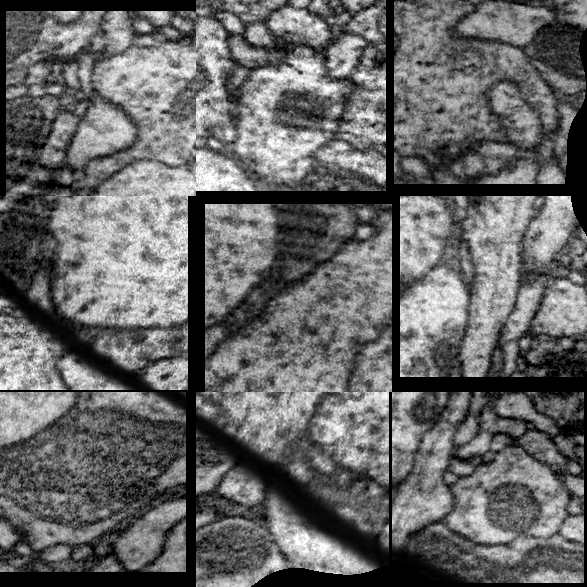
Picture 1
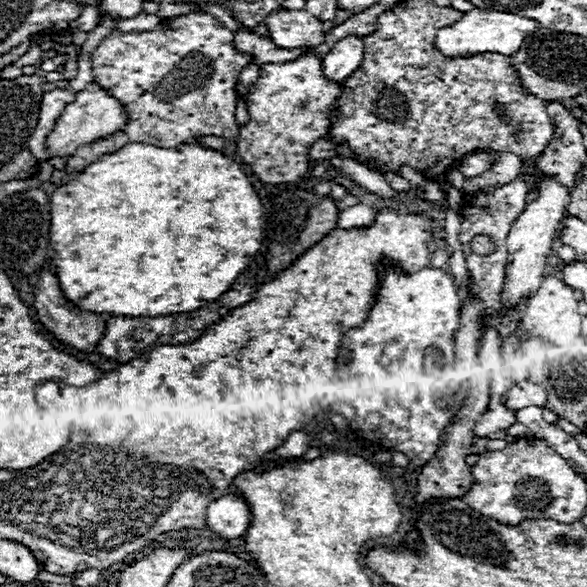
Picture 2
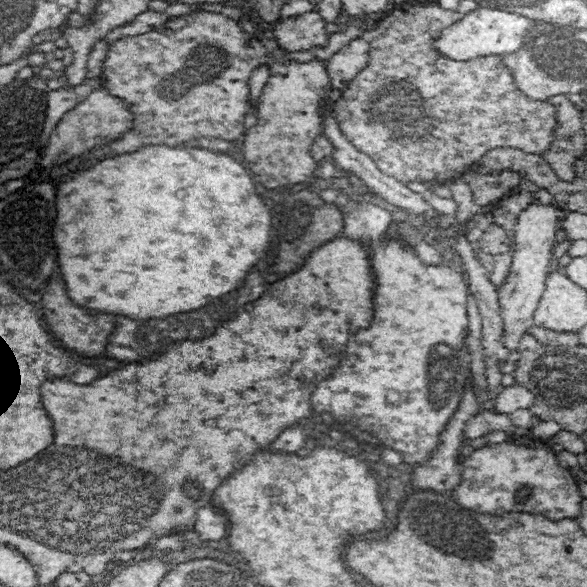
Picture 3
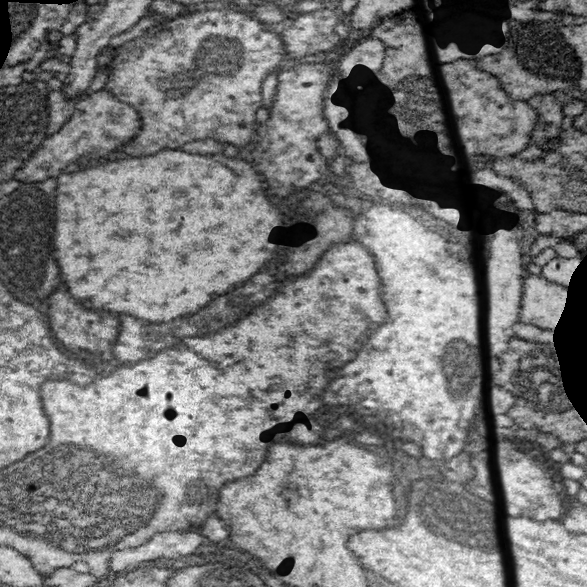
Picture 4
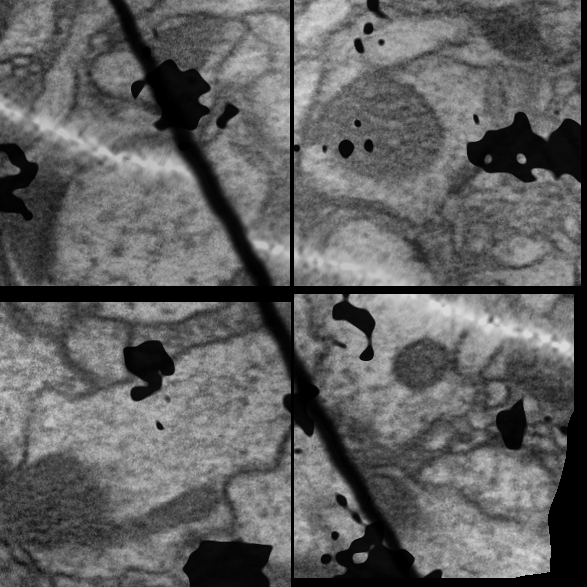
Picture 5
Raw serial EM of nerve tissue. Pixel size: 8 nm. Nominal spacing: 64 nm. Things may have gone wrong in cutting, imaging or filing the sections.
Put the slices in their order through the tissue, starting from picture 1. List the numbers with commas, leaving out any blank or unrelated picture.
1, 2, 3, 4, 5

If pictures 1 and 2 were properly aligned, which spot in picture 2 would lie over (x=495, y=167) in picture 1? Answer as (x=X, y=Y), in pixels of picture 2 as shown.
(x=490, y=170)

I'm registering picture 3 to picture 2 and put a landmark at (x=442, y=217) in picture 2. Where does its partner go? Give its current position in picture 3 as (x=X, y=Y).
(x=451, y=216)

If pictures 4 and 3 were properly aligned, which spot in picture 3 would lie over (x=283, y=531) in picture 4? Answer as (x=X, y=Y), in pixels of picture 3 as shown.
(x=269, y=533)

